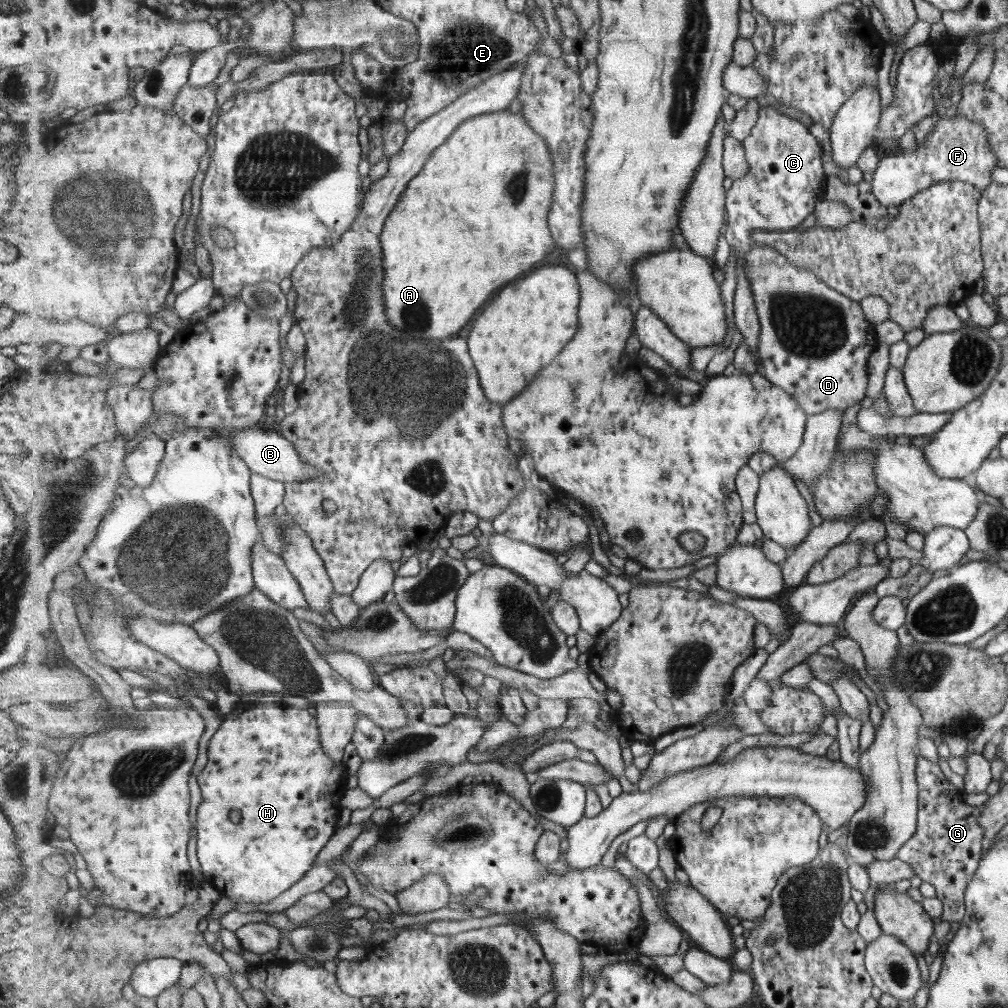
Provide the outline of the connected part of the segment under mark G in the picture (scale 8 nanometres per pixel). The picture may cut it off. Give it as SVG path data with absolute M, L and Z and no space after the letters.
M919 755L915 784L919 794L915 834L899 848L895 858L909 864L923 883L933 886L942 904L939 920L958 922L964 918L965 887L976 872L983 850L984 829L978 824L980 808L964 803L963 792L945 779L937 764Z

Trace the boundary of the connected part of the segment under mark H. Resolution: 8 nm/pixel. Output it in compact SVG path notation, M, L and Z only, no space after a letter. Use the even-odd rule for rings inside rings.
M216 690L217 700L215 705L224 711L224 722L219 731L210 740L208 746L208 761L203 771L198 775L201 790L203 790L203 804L199 806L199 838L197 838L197 857L202 868L202 874L206 882L213 883L223 894L233 900L233 902L253 902L263 904L281 896L287 892L294 884L297 884L309 870L312 870L316 863L316 858L321 851L324 851L333 835L338 829L339 812L343 794L347 791L347 770L345 764L337 766L336 762L326 753L322 745L319 722L317 714L311 714L307 709L285 706L281 703L258 703L265 700L264 693L233 693L230 690ZM231 810L240 810L242 819L235 824L231 820ZM315 828L317 833L314 837L307 836L307 830Z

